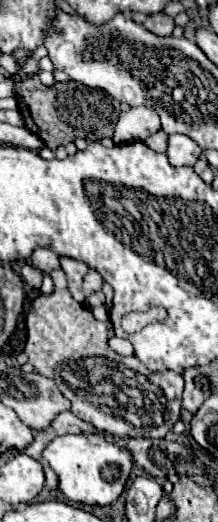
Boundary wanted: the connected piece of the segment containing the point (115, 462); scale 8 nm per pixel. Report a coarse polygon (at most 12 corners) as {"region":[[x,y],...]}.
{"region":[[98,435],[54,437],[42,457],[76,503],[114,503],[128,451]]}

